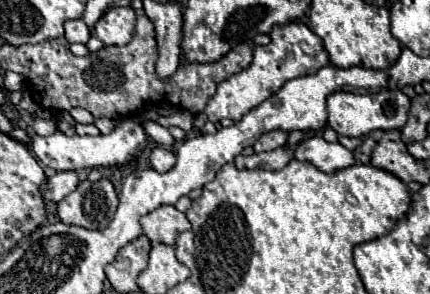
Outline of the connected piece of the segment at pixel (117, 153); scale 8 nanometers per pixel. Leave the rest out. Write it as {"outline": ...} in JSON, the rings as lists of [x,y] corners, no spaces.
{"outline":[[[122,119],[120,125],[108,133],[108,135],[98,135],[98,137],[66,137],[62,131],[56,131],[54,135],[32,137],[32,151],[38,157],[40,163],[54,171],[68,171],[68,169],[94,169],[94,167],[112,167],[112,165],[122,165],[128,163],[130,159],[136,157],[138,151],[142,151],[150,143],[150,137],[146,131],[136,123],[136,119]]]}

